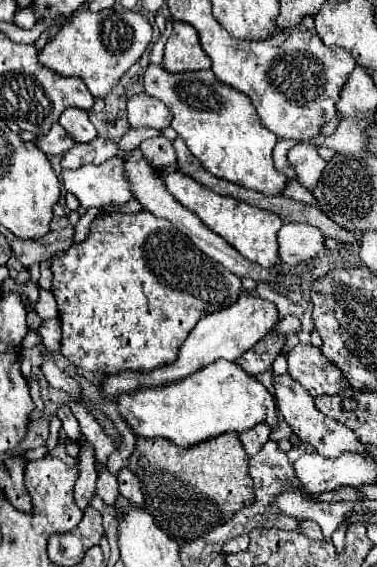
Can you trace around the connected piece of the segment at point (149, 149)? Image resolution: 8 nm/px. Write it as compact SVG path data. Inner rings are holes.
M162 135L142 141L140 149L142 149L142 153L150 159L150 163L152 163L154 167L158 167L158 169L176 163L176 153L174 153L172 143L170 143L166 137L162 137Z

